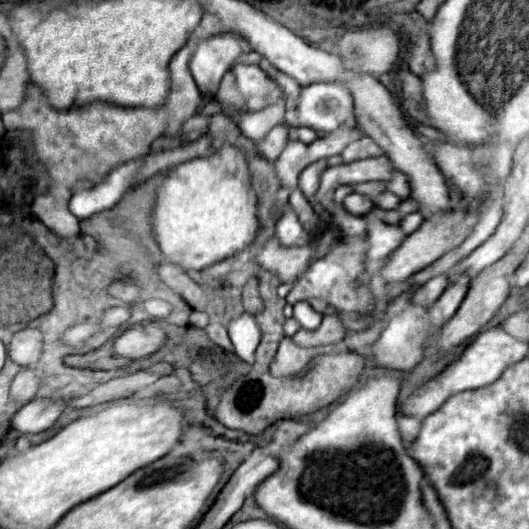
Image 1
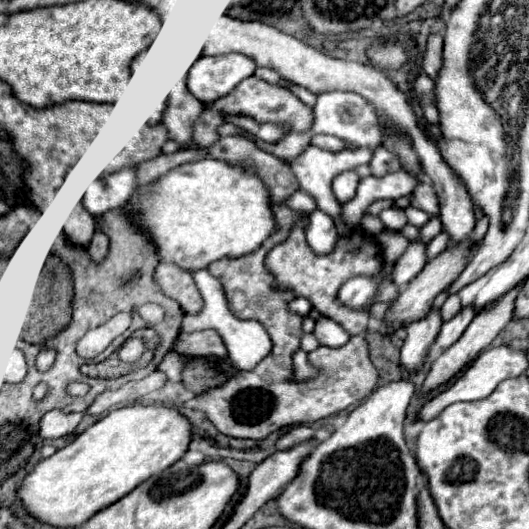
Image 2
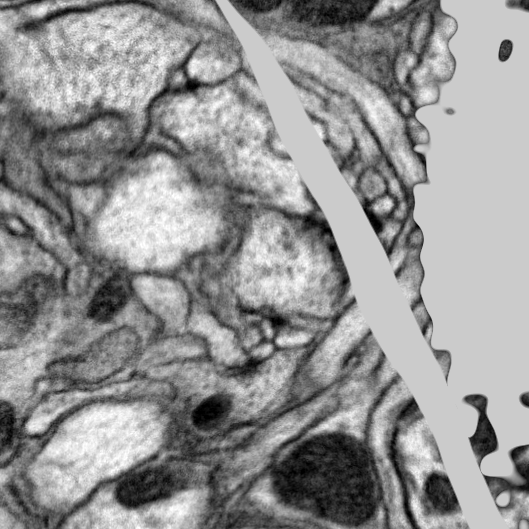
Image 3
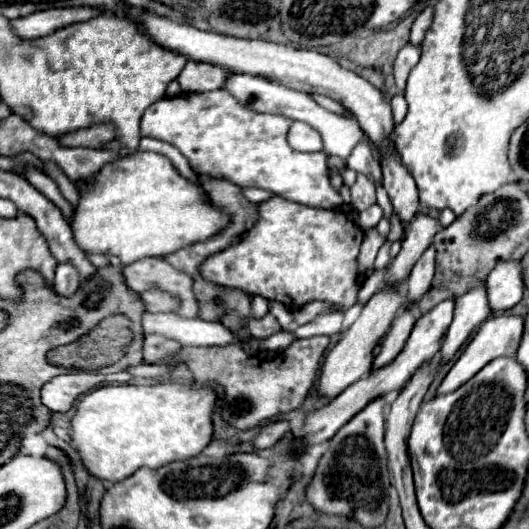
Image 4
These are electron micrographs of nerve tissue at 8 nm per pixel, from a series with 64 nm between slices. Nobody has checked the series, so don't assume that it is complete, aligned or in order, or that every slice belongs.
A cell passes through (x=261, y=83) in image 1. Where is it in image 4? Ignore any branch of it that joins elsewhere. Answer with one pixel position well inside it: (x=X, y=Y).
(x=233, y=143)

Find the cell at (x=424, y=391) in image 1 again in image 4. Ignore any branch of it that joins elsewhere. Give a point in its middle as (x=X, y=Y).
(x=499, y=336)

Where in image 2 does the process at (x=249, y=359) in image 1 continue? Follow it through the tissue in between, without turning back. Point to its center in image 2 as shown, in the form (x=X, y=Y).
(x=248, y=343)

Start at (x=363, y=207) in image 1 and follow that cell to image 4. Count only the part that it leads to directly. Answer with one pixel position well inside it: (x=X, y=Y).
(x=370, y=218)

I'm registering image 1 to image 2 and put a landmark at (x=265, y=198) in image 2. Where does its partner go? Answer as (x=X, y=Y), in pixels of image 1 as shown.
(x=243, y=199)

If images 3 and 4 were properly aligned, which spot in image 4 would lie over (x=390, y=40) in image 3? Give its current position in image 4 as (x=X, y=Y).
(x=392, y=43)

